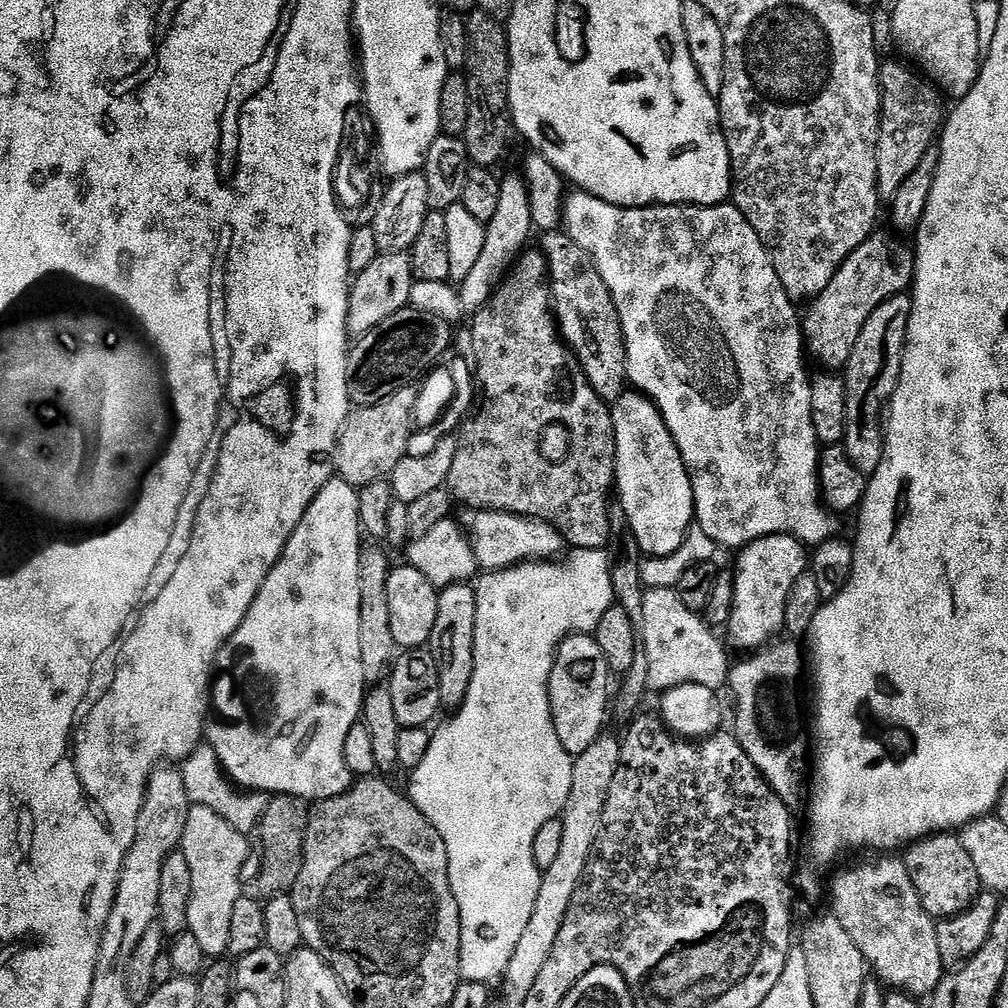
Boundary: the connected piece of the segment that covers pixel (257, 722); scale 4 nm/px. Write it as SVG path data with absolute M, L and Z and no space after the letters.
M333 478L318 493L314 502L304 512L302 522L294 530L290 542L286 542L284 553L270 570L266 582L258 590L246 618L242 618L242 626L228 639L228 643L220 650L218 668L224 673L217 675L210 696L214 701L214 712L220 715L217 724L209 723L206 728L207 743L217 752L220 765L227 777L236 786L253 793L279 794L282 796L301 796L309 802L329 800L338 794L348 791L354 783L354 777L346 766L346 734L361 719L364 711L366 681L362 670L362 634L360 633L360 607L362 606L362 590L358 562L362 547L362 529L360 527L360 493L346 481Z

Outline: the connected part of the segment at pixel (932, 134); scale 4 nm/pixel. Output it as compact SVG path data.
M896 60L888 64L887 61L887 70L880 73L878 190L881 201L884 202L891 202L895 198L898 190L902 190L906 178L910 178L910 174L918 170L918 162L922 162L922 158L933 151L946 123L945 97L941 89L919 71L913 70L907 63L904 64L899 64Z

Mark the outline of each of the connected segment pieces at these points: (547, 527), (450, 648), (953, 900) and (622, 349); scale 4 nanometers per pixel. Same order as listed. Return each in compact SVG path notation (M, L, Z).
M468 510L465 513L462 524L465 529L470 530L477 565L489 572L515 568L517 564L529 562L552 562L561 555L559 552L566 548L563 533L546 520L536 520L533 516L519 516L514 512Z
M471 583L452 584L443 589L438 598L438 622L434 622L434 634L430 641L436 657L440 686L440 703L445 709L455 710L470 690L470 678L474 674L474 626L476 625L476 590Z
M937 834L917 840L903 853L902 859L918 890L922 906L934 918L957 916L981 895L982 885L978 870L974 868L974 858L970 858L966 852L966 846L959 835Z
M563 230L546 232L543 233L542 239L544 239L542 251L548 260L548 274L552 281L552 307L556 314L561 337L573 352L579 354L580 365L584 367L584 372L588 375L588 380L594 386L596 393L605 402L614 402L626 391L628 359L626 358L626 346L618 310L614 306L610 290L606 286L606 282L602 282L602 274L598 274L592 255L586 250L582 250L582 246L578 246L578 242L570 239L567 232Z

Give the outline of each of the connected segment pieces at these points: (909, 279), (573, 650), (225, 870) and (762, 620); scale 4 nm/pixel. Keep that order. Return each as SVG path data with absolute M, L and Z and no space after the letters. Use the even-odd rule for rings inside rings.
M874 234L830 278L830 286L822 290L820 296L811 301L812 309L803 317L802 327L806 348L825 364L825 369L840 370L847 365L850 354L854 350L854 342L858 342L858 334L862 334L862 326L890 298L907 293L913 287L916 274L916 261L913 253L904 248L896 248L896 240L892 236Z
M573 634L556 650L556 661L548 683L548 697L554 730L562 746L573 758L580 756L605 731L604 719L610 716L610 669L595 638Z
M189 807L186 818L186 834L182 851L186 862L190 862L192 871L192 899L196 901L196 930L194 937L202 940L202 950L209 957L220 958L227 953L228 908L234 908L236 897L241 895L240 875L244 872L244 863L248 860L248 839L214 810L205 807ZM204 908L216 908L208 912L216 920L216 932L200 932L200 920L204 920Z
M791 534L755 540L743 549L739 556L740 561L736 568L734 567L735 602L726 631L732 635L732 640L738 647L748 648L744 650L759 650L775 637L772 635L776 631L785 627L788 599L793 586L809 567L810 556L805 545Z

